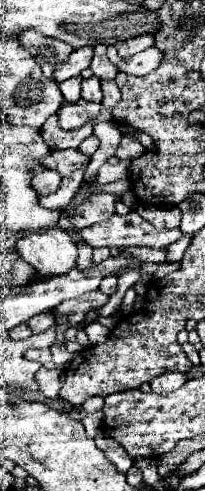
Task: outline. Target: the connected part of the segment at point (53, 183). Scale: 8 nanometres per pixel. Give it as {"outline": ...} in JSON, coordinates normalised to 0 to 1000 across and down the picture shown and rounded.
{"outline":[[[210,346],[200,354],[180,354],[161,363],[161,383],[180,387],[190,399],[229,399],[229,395],[259,395],[298,375],[298,358],[259,346]]]}

